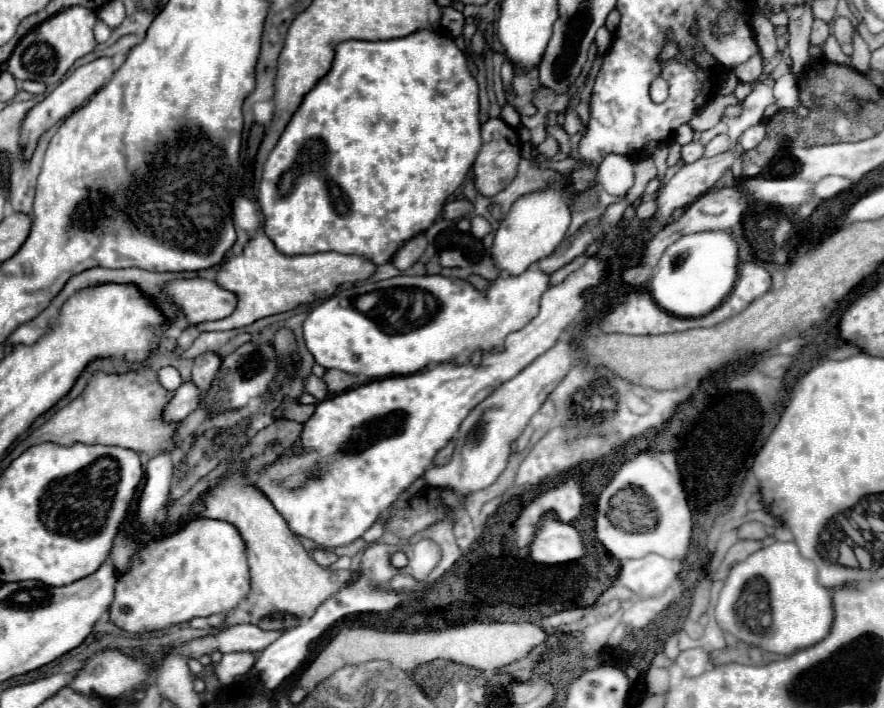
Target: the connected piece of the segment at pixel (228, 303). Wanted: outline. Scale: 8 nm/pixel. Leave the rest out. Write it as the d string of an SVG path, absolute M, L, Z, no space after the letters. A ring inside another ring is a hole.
M205 278L171 280L161 286L167 300L175 304L189 324L221 320L235 310L235 294Z

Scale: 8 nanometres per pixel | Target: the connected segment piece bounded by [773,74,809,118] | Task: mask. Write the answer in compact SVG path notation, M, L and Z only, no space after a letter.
M787 74L787 76L781 76L777 82L775 82L775 98L777 98L777 104L785 110L791 110L799 116L807 116L809 110L799 102L799 94L797 94L797 84L795 84L795 78L793 74Z

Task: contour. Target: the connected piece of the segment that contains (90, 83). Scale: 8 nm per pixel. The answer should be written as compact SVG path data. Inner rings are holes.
M105 56L105 58L97 58L85 66L79 66L73 74L69 74L49 96L45 96L39 104L35 104L29 114L25 116L23 120L23 126L21 126L21 144L23 144L23 158L29 158L39 136L49 130L53 124L57 124L59 120L63 120L65 116L69 116L75 108L79 108L89 96L93 96L99 88L103 88L111 78L113 78L113 72L115 72L115 66L113 66L113 58Z

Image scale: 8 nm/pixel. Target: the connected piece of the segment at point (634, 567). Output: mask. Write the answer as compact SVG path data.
M649 554L645 558L627 558L619 573L619 584L627 586L641 598L661 596L667 586L677 578L679 562L667 560L659 554Z

